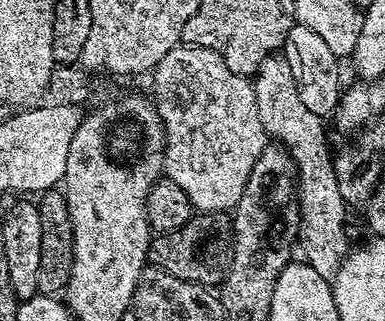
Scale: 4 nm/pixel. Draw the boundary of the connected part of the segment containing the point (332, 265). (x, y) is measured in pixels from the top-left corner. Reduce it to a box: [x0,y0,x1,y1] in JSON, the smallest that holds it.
[252,52,350,279]

